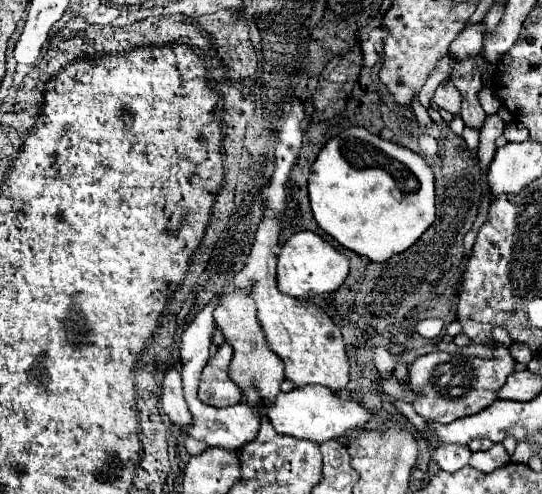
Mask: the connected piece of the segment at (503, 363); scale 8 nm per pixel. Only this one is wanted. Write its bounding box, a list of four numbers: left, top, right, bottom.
[409,344,515,424]

